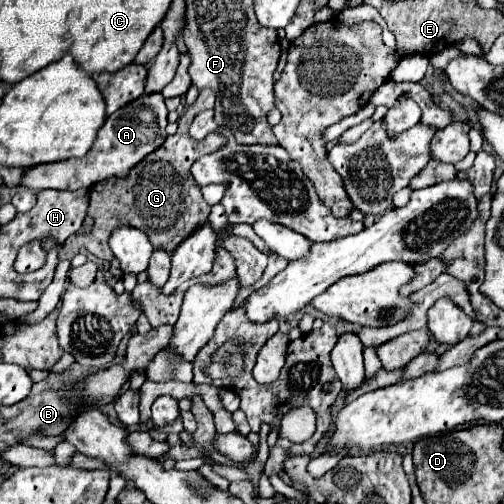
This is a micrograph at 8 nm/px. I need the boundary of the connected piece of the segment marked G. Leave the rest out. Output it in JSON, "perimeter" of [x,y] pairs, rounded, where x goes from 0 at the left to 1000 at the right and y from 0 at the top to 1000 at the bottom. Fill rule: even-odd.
{"perimeter":[[[415,175],[397,179],[389,202],[371,214],[367,226],[355,234],[351,266],[335,270],[315,298],[300,302],[284,321],[276,321],[256,341],[252,353],[232,353],[232,357],[216,353],[216,357],[188,365],[177,377],[173,425],[185,429],[185,437],[188,437],[185,456],[181,456],[181,464],[139,468],[117,492],[117,514],[137,512],[141,516],[161,492],[167,492],[200,516],[216,516],[220,456],[228,456],[228,448],[248,448],[248,444],[288,460],[296,480],[304,484],[304,492],[327,496],[339,508],[339,496],[347,496],[347,488],[355,488],[355,480],[363,480],[363,472],[371,472],[371,464],[379,464],[379,456],[391,456],[395,448],[403,448],[403,440],[411,440],[411,425],[415,425],[419,409],[403,397],[399,373],[379,353],[375,333],[391,313],[442,294],[450,276],[440,266],[425,262],[399,282],[391,282],[391,278],[375,274],[371,258],[375,258],[379,238],[391,226],[411,214],[425,214],[427,196],[429,187],[423,179]]]}

